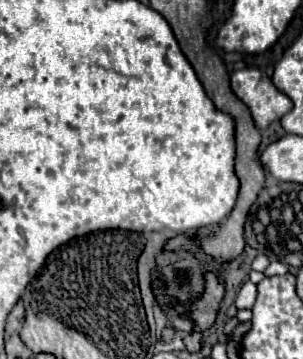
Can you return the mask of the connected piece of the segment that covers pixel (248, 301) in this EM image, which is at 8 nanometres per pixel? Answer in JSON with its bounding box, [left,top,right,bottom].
[236,282,258,308]

